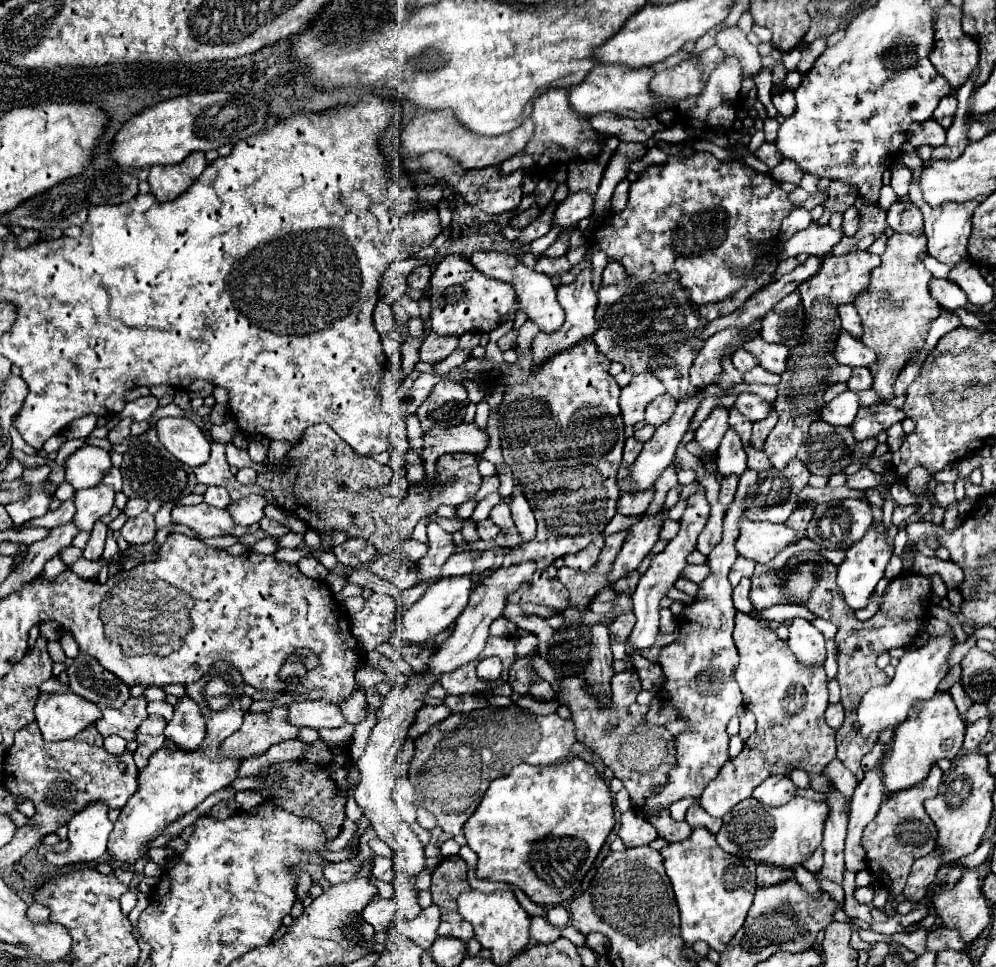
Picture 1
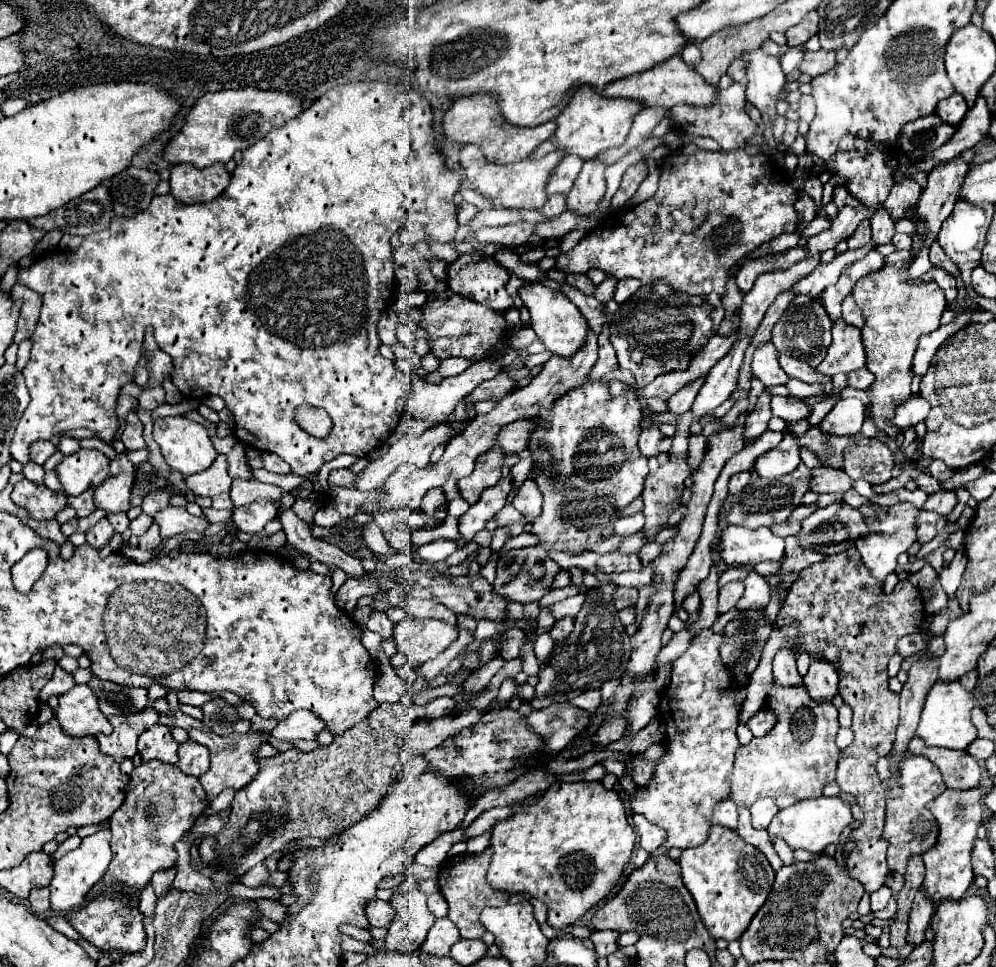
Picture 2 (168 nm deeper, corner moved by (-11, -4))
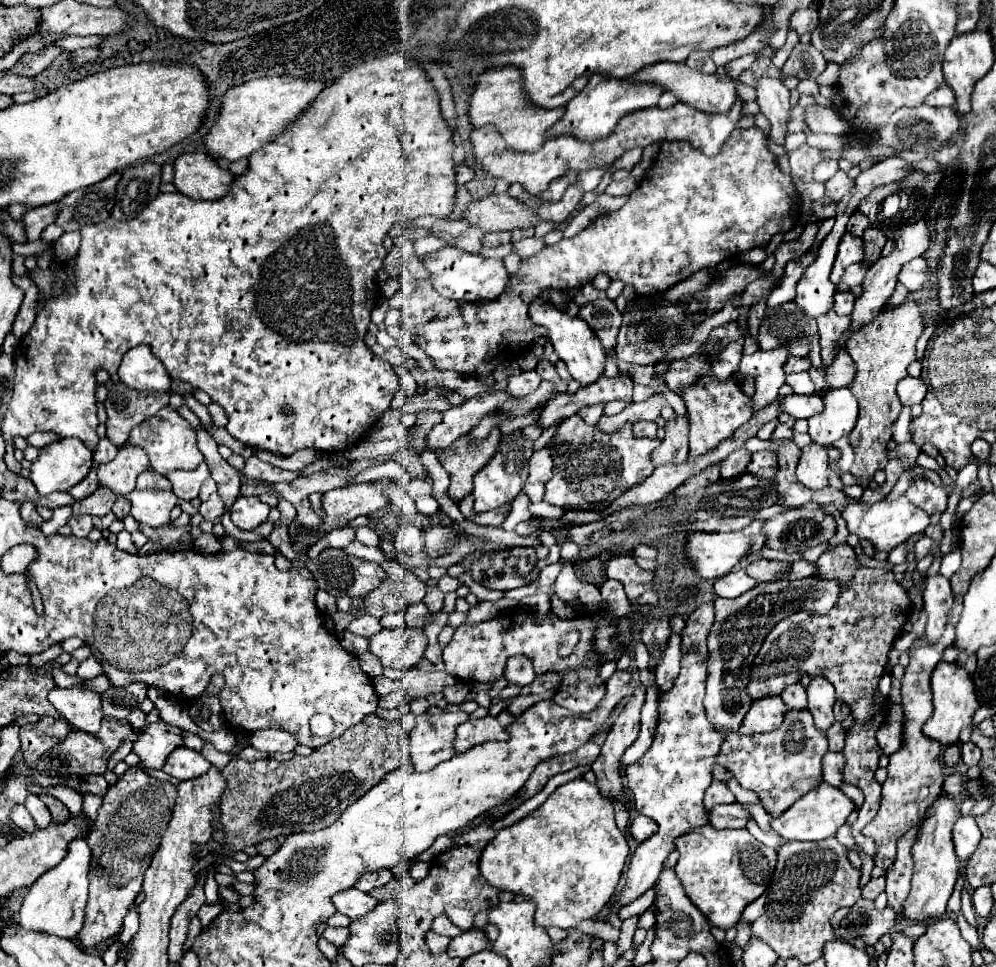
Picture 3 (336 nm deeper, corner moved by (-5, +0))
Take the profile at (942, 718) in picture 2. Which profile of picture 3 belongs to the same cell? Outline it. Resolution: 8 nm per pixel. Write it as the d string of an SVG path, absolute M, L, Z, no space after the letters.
M939 662L931 674L931 692L933 692L933 714L923 726L923 734L931 740L937 740L943 746L951 746L959 742L959 734L963 728L971 726L973 714L979 708L977 694L971 682L971 676L959 668L957 664L949 662Z

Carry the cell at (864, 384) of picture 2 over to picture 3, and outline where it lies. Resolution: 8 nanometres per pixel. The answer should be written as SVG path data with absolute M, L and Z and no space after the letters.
M843 352L841 356L837 356L837 360L833 362L833 368L829 368L829 376L827 376L827 386L829 388L845 388L853 382L857 372L855 362L851 360L851 356L847 352Z

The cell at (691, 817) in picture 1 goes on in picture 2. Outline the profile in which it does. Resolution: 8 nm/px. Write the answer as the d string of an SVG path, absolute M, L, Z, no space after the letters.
M727 798L727 800L721 800L719 804L715 804L711 824L719 824L719 826L735 830L737 828L737 806L735 806L735 802Z

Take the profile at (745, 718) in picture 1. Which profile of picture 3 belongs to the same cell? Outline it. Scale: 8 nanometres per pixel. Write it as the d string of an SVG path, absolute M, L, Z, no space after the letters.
M765 696L751 704L749 712L745 714L741 722L743 734L755 734L755 732L769 732L771 728L777 728L787 712L787 706L779 696Z

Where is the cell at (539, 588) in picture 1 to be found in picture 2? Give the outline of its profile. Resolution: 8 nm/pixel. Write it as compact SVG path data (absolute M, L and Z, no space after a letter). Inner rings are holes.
M531 546L531 548L519 548L519 550L509 550L497 564L497 576L493 582L493 590L501 596L505 596L507 600L513 602L535 602L541 600L541 596L549 590L549 584L553 582L553 576L559 572L559 564L545 560L549 558L547 552L539 546ZM537 558L537 560L535 560ZM543 582L549 582L547 586Z

